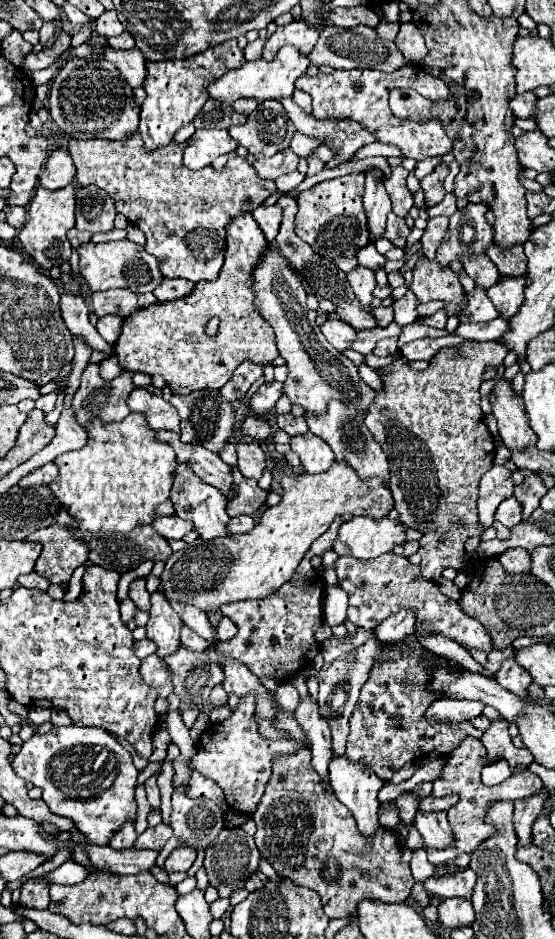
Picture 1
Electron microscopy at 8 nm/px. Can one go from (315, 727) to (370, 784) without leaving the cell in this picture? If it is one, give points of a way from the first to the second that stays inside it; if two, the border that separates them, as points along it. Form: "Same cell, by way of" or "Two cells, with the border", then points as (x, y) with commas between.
Two cells, with the border (334, 793), (333, 787), (330, 787), (329, 764), (330, 759), (335, 754)

